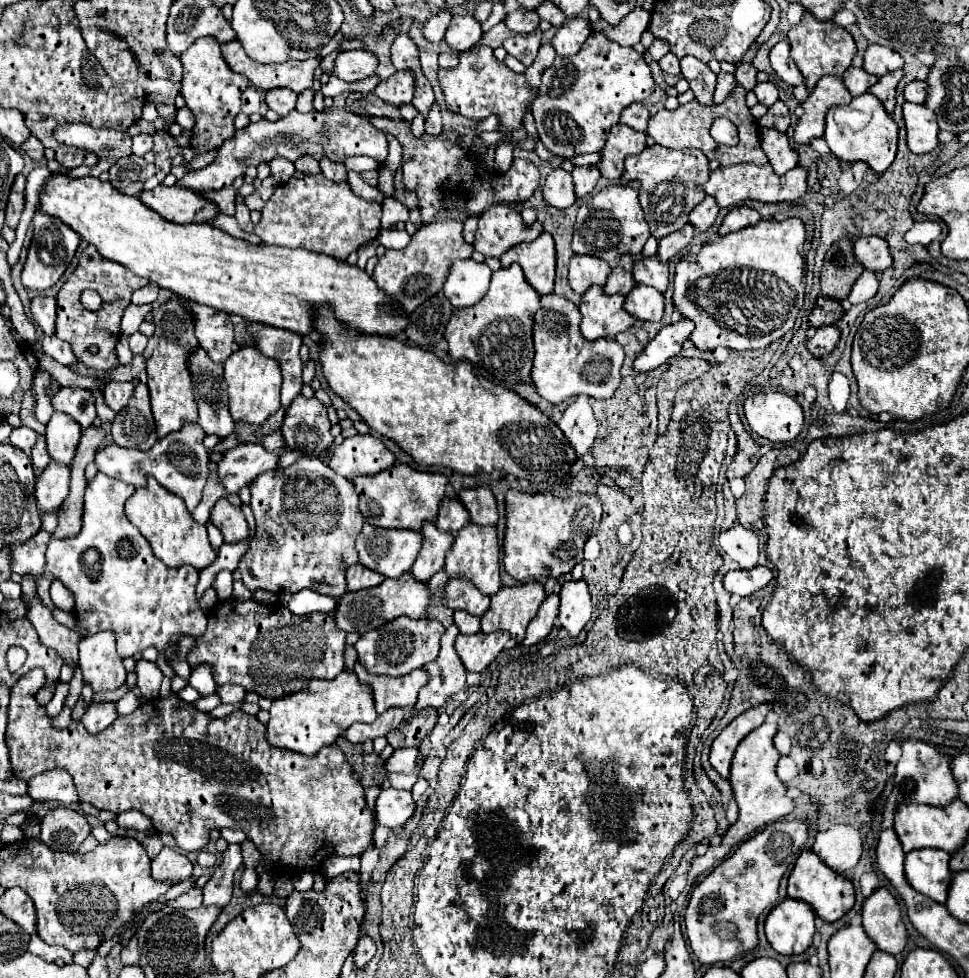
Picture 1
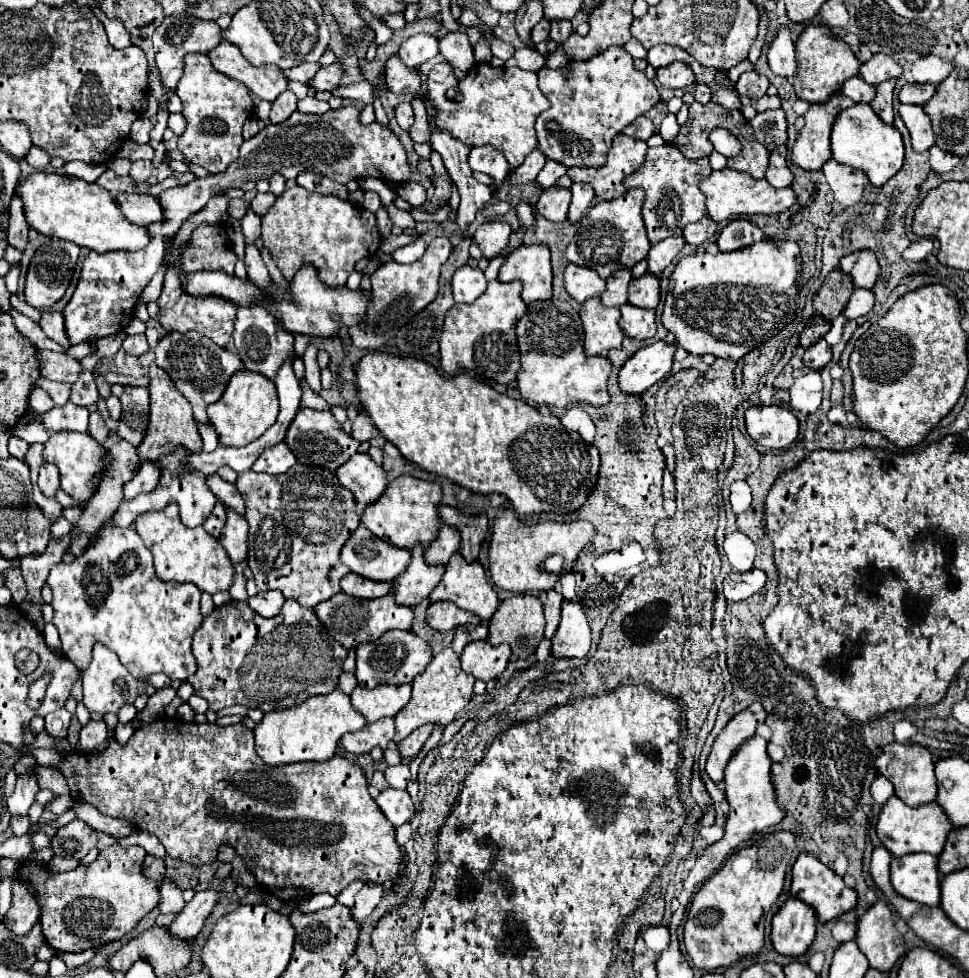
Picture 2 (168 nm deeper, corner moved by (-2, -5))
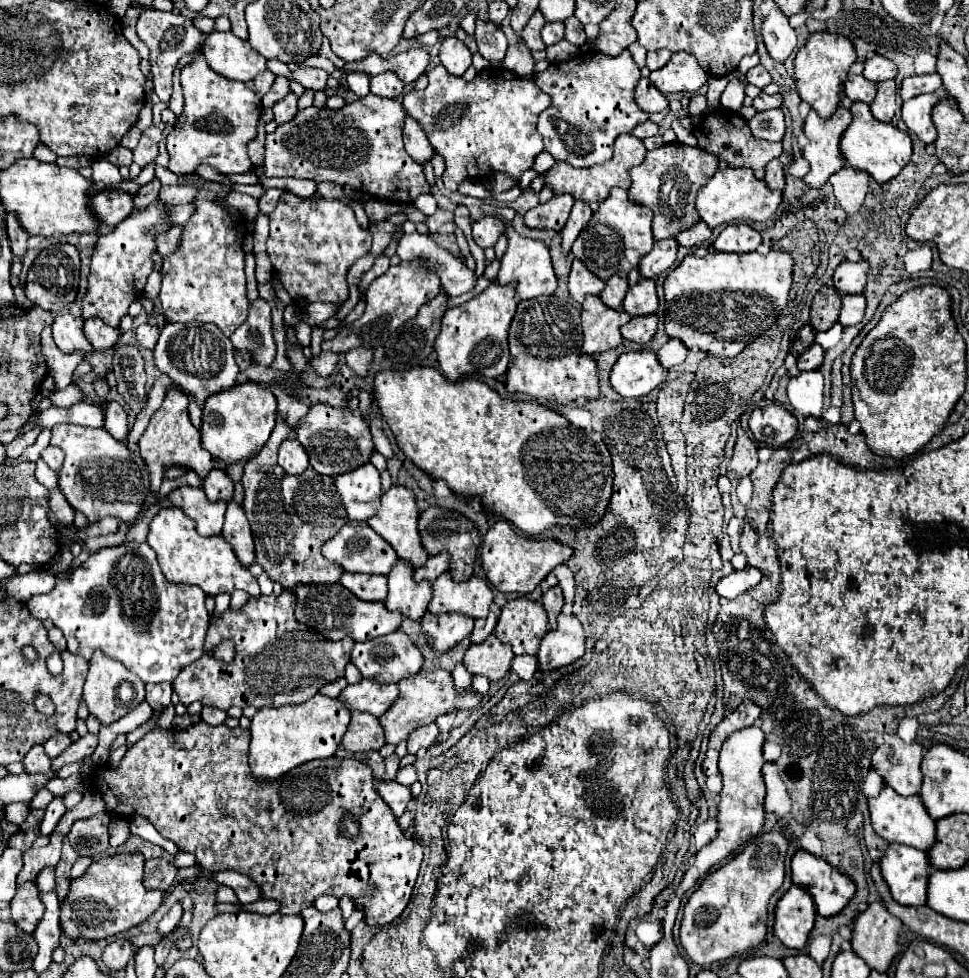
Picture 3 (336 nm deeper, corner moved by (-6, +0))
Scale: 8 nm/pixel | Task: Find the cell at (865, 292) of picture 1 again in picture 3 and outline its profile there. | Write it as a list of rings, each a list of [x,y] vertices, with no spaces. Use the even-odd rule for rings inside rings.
[[[842,295],[842,309],[840,309],[838,323],[842,327],[858,325],[864,317],[864,309],[866,309],[864,295]]]

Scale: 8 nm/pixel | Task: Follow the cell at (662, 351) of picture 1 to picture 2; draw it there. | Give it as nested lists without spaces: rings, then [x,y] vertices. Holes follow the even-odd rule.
[[[660,340],[638,350],[618,374],[620,388],[626,394],[642,394],[644,390],[648,390],[672,370],[676,348],[676,344]]]

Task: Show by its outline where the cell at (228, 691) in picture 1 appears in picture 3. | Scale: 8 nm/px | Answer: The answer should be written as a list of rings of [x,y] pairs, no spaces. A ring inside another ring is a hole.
[[[204,706],[200,716],[202,721],[212,726],[217,726],[224,723],[227,718],[227,712]]]

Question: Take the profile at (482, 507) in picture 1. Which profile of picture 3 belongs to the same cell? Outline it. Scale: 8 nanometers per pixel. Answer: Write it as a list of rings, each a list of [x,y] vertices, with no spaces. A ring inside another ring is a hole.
[[[430,507],[430,509],[420,513],[418,531],[420,531],[420,537],[422,537],[422,547],[426,549],[426,553],[430,557],[434,557],[434,555],[438,555],[442,551],[446,551],[450,555],[448,571],[450,571],[450,575],[452,575],[452,579],[456,583],[466,581],[472,575],[476,553],[478,553],[478,547],[482,543],[482,537],[478,535],[478,531],[474,529],[474,525],[470,521],[466,521],[456,511],[442,509],[442,507]]]

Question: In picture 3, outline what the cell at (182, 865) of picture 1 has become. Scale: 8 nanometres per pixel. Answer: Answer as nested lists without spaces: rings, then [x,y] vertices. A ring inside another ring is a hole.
[[[172,905],[172,909],[170,909],[170,911],[162,917],[162,921],[158,923],[158,931],[164,933],[164,935],[172,933],[172,931],[176,929],[176,925],[178,925],[180,919],[182,919],[182,907],[180,907],[180,905]]]

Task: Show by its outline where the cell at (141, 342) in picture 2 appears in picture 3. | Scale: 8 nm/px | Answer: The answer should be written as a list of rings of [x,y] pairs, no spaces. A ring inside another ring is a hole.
[[[140,325],[138,329],[136,329],[136,337],[138,337],[138,343],[140,343],[140,347],[144,347],[144,349],[154,349],[154,345],[156,345],[156,341],[158,341],[158,335],[160,335],[160,327],[156,327],[156,325]]]

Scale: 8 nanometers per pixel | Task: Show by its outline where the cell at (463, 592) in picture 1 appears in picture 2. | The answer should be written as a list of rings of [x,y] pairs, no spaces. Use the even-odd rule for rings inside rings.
[[[434,602],[428,608],[428,624],[434,630],[454,630],[456,626],[462,624],[480,624],[480,616],[476,616],[474,612],[468,612],[464,608],[454,606],[454,602]]]

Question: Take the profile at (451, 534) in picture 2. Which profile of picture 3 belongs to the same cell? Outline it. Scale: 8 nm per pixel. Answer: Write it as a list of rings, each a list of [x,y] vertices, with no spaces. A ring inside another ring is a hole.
[[[440,553],[438,557],[430,557],[424,565],[426,571],[416,571],[414,573],[414,581],[434,581],[438,575],[442,575],[446,571],[446,553]]]

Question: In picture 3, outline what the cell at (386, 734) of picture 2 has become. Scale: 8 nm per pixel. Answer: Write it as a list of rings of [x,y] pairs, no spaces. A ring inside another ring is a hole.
[[[352,711],[348,731],[342,737],[342,747],[350,753],[378,751],[384,745],[384,733],[378,719],[370,713]]]

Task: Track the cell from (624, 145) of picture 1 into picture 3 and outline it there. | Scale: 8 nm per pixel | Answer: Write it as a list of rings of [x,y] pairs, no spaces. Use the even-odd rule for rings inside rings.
[[[622,135],[618,137],[618,141],[614,143],[614,157],[606,163],[606,165],[594,165],[594,167],[586,167],[586,169],[574,169],[572,165],[566,163],[554,163],[546,173],[544,173],[544,187],[550,187],[554,195],[572,195],[574,199],[582,199],[584,203],[592,203],[598,201],[602,203],[604,197],[608,197],[612,187],[622,187],[628,189],[630,187],[630,175],[628,171],[636,165],[640,165],[646,157],[646,147],[644,143],[634,137],[634,135]]]

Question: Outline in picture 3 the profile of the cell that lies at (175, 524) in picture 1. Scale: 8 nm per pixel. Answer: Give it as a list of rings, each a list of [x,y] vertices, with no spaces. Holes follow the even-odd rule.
[[[178,507],[162,509],[152,519],[148,545],[156,551],[158,563],[170,583],[198,585],[210,597],[216,597],[220,593],[232,593],[236,589],[246,591],[250,597],[260,597],[256,577],[246,567],[242,567],[242,563],[230,549],[230,543],[226,543],[222,535],[198,535],[194,529],[194,521],[188,521],[188,517]]]

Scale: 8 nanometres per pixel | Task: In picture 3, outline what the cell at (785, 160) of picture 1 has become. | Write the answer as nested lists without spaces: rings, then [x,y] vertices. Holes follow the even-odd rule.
[[[782,153],[782,157],[770,161],[766,165],[766,185],[768,189],[782,189],[784,187],[784,165],[788,165],[792,161],[792,157],[788,153]]]

